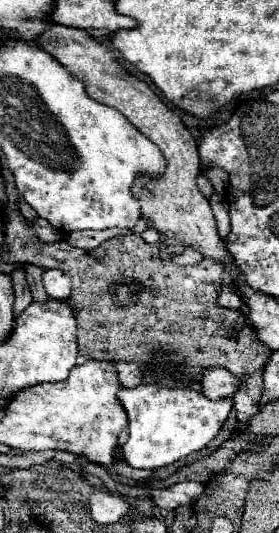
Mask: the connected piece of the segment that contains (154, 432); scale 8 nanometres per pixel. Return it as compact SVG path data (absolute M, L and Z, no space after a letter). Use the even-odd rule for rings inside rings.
M141 384L137 388L119 388L117 398L127 414L129 438L123 444L123 456L129 466L155 470L169 466L201 448L205 448L223 426L233 400L209 400L191 388L161 388Z

